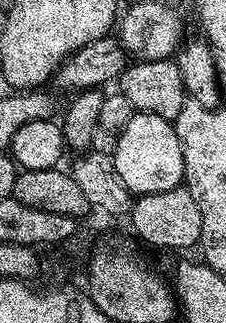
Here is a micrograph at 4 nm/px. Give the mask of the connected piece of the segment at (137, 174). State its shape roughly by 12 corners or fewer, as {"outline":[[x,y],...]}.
{"outline":[[135,112],[112,157],[135,197],[183,183],[171,121]]}

